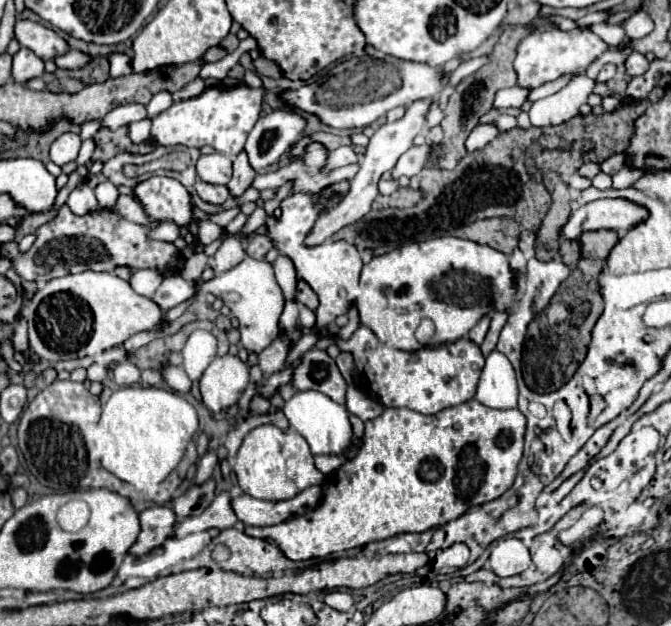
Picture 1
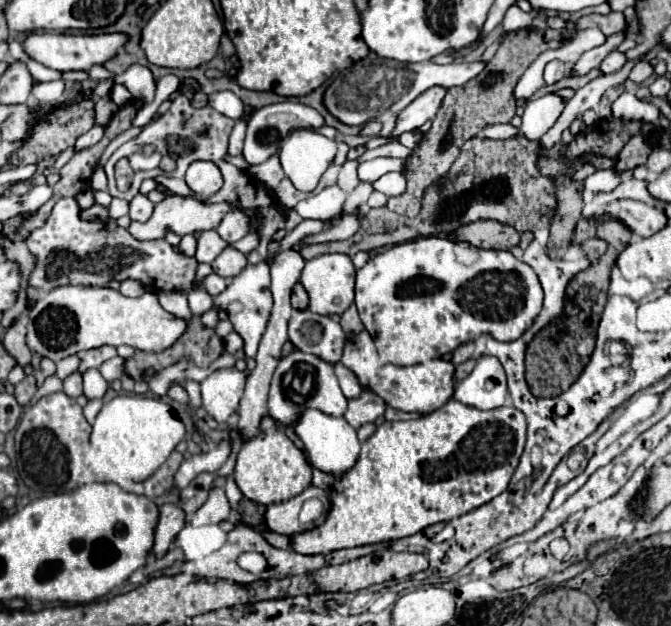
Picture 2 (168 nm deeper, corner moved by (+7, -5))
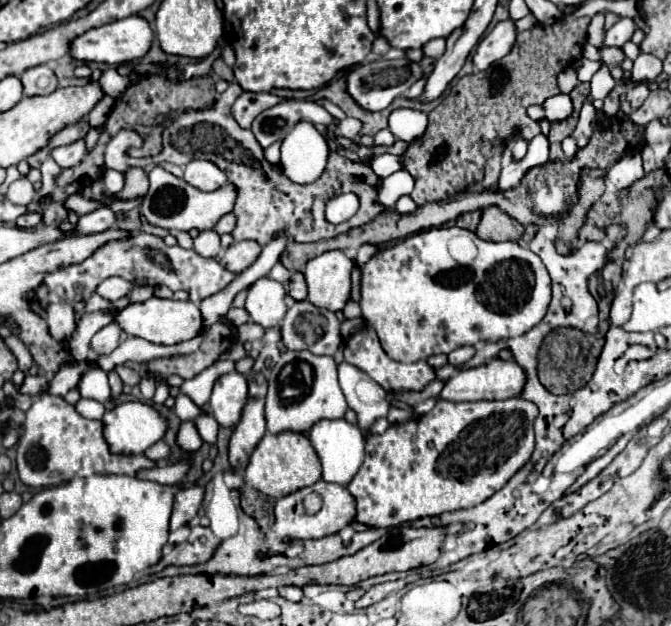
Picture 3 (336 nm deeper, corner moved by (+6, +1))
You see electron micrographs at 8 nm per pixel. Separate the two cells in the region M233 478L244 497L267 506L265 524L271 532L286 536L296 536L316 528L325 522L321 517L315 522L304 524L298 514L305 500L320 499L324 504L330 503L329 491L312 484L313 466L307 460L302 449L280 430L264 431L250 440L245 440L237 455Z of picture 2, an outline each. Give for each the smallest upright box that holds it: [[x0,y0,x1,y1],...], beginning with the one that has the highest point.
[[233,430,313,507],[265,485,330,537]]

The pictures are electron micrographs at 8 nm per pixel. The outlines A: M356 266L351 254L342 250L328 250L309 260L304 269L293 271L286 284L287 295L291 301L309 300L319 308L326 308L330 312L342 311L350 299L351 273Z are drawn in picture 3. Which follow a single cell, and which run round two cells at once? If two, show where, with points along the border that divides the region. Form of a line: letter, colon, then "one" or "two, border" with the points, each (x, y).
A: two, border (303, 270), (307, 289), (306, 299)

